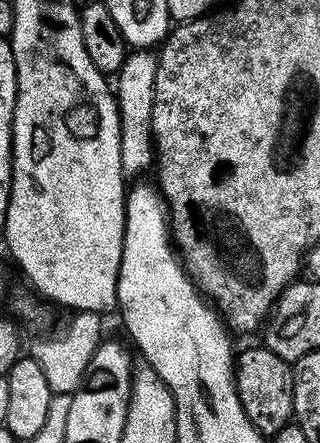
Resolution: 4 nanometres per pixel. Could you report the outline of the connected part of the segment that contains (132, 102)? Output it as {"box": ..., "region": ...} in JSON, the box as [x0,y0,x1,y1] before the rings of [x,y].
{"box":[114,51,157,179],"region":[[[152,51],[129,52],[114,81],[116,103],[120,110],[121,170],[128,179],[136,179],[132,177],[146,172],[148,168],[151,170],[154,165],[152,116],[154,115],[156,59],[157,54]]]}

